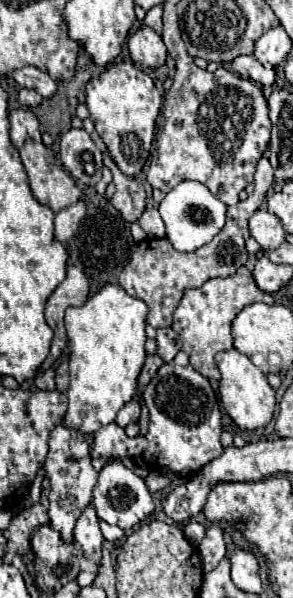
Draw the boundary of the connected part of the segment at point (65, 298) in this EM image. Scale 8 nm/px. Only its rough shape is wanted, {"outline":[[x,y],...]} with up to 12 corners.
{"outline":[[69,267],[65,281],[51,293],[45,307],[47,325],[65,335],[65,309],[83,305],[89,279]]}

